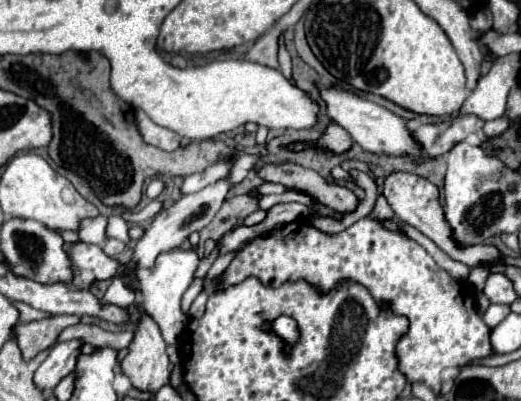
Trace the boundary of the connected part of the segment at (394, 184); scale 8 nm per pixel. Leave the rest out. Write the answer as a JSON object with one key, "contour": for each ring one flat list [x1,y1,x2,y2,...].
{"contour":[[393,173,393,175,389,175,385,179,383,195,385,195,385,199,391,205,391,209,395,211,395,215,401,221,413,225,423,235,427,235,451,259,461,261,461,263,473,267,473,265,479,265,481,261,493,261,493,259,499,257,499,251,495,247,489,247,489,245,473,245,473,247,467,247,467,249,459,249,455,245,455,241,451,239,451,229,449,229,449,225,443,219,443,207,439,203,439,189,431,181,427,181,427,179,419,177,419,175,411,175,411,173]]}

